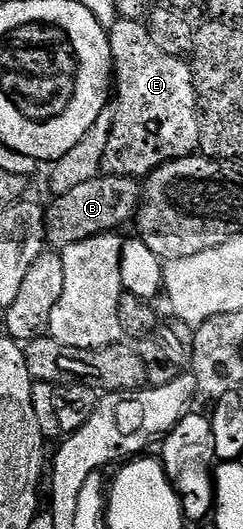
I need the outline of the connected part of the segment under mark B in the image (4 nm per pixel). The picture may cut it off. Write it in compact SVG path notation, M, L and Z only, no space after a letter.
M100 175L61 196L54 196L52 200L53 206L48 206L45 219L45 236L50 246L57 245L53 247L63 250L71 243L120 230L120 225L128 221L130 224L141 207L143 185L136 177Z

